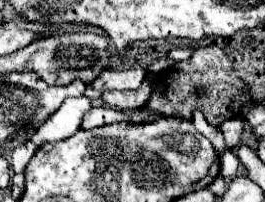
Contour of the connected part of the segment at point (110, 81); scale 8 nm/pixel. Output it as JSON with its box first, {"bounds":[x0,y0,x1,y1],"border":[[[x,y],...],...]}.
{"bounds":[87,65,147,99],"border":[[[137,65],[137,67],[123,67],[123,69],[107,69],[101,71],[99,77],[87,85],[87,97],[89,99],[99,99],[103,91],[127,91],[127,89],[139,89],[143,79],[145,79],[147,69]]]}

